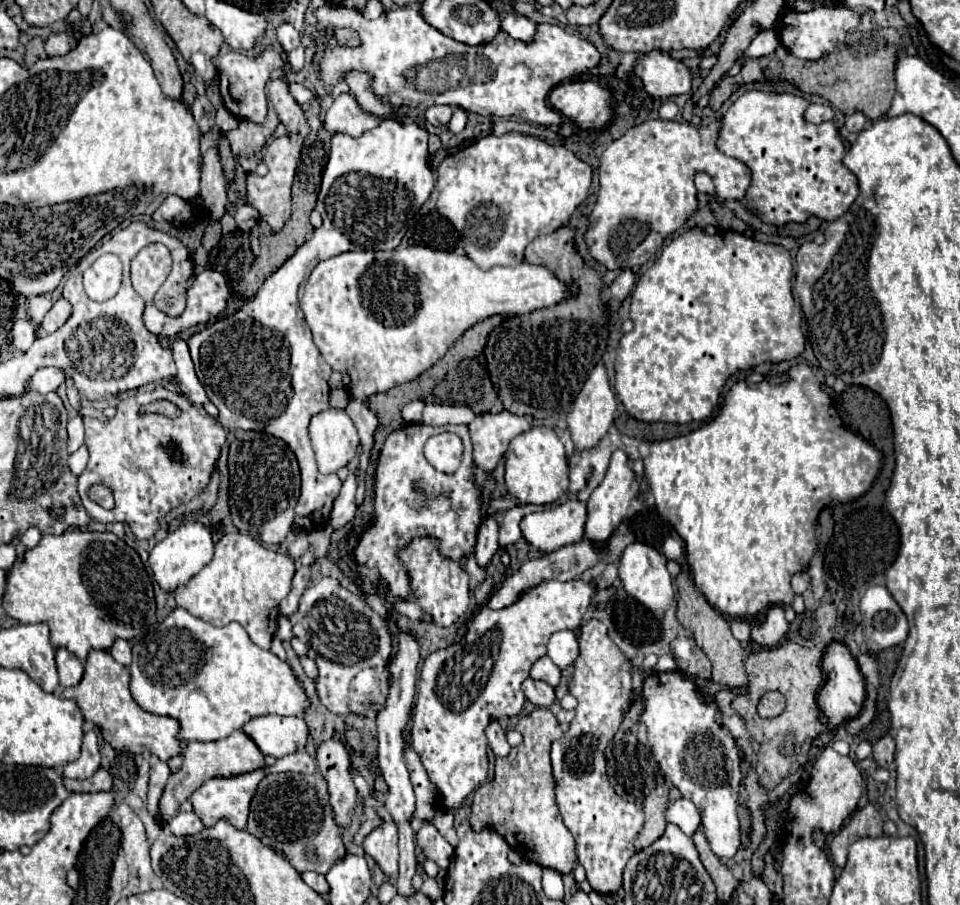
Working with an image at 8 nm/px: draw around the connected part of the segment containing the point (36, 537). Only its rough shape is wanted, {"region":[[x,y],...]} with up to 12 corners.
{"region":[[30,527],[18,541],[16,553],[22,559],[24,551],[40,541],[40,531]]}

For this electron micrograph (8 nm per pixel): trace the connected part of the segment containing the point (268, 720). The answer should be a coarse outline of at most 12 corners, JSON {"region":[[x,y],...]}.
{"region":[[262,715],[242,731],[264,755],[284,757],[306,745],[300,717]]}

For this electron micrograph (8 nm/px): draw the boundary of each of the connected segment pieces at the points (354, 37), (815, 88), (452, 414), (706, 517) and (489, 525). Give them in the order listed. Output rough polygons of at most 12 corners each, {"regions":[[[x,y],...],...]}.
{"regions":[[[336,29],[334,37],[340,45],[358,47],[358,33]],[[896,29],[852,31],[802,61],[780,45],[748,59],[710,97],[718,111],[744,83],[788,81],[844,115],[886,115]],[[426,405],[426,425],[468,425],[476,417],[470,407]],[[804,363],[644,459],[722,615],[792,603],[880,453]],[[494,517],[478,529],[476,561],[486,567],[498,551],[498,523]]]}

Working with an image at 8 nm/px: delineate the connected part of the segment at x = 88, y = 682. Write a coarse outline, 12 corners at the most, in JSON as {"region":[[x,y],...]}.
{"region":[[91,650],[64,689],[116,751],[182,751],[180,725],[140,709],[128,669]]}

